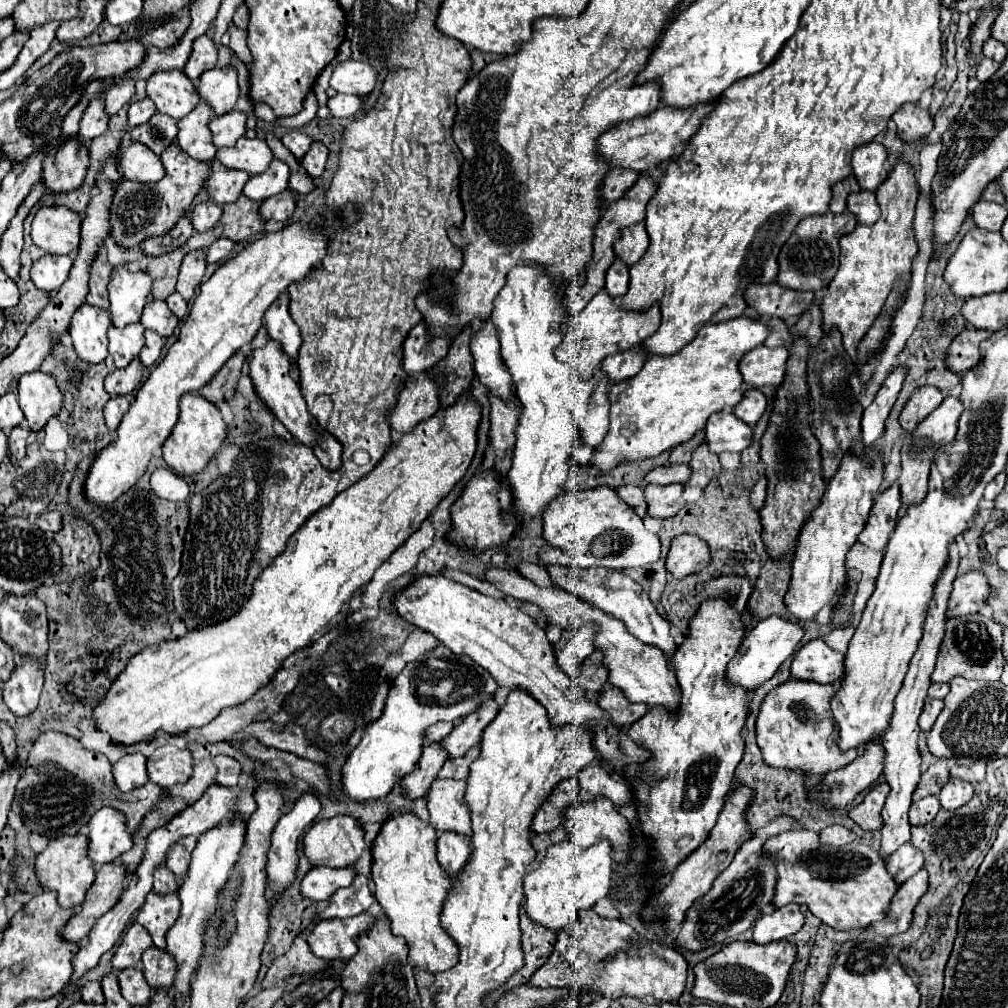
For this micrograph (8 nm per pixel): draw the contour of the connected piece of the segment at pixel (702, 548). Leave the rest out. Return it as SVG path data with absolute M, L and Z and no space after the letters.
M680 534L672 540L668 558L666 558L666 570L674 578L684 578L688 574L700 572L712 562L710 548L702 538L694 534Z

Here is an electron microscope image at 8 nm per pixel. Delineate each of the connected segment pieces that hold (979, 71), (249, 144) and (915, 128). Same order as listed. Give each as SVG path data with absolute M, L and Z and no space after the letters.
M984 58L984 60L978 64L978 68L976 68L976 78L978 78L980 82L986 82L990 76L994 76L994 72L998 72L998 68L1000 68L998 62Z
M242 136L242 138L236 142L236 146L218 148L216 158L218 158L218 162L222 162L226 168L244 170L244 172L248 172L250 176L254 176L254 174L264 172L274 156L272 156L272 152L270 152L266 140L260 140L260 138L250 140L250 138Z
M906 104L892 116L892 120L898 126L896 136L902 142L920 142L934 128L934 120L928 110L920 110L918 104Z

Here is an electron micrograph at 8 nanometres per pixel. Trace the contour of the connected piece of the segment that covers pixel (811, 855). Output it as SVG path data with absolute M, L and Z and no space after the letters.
M796 828L768 838L764 852L778 860L774 906L786 906L792 902L806 904L816 918L834 930L858 930L868 928L872 922L882 922L886 918L886 908L898 890L896 880L878 852L858 842L842 848L822 846L816 832Z

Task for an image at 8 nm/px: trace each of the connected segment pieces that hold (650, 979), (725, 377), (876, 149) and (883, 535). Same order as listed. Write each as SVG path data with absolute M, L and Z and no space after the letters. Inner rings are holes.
M582 914L582 918L576 924L570 924L570 928L562 928L562 932L558 932L558 940L554 944L552 954L548 956L546 964L534 972L528 984L536 988L594 990L608 998L652 996L658 1002L676 1002L684 992L686 978L688 962L676 948L662 946L658 940L648 940L636 934L636 930L622 920L608 920L596 914ZM596 928L600 932L596 932ZM610 954L616 956L606 966L598 968L600 960Z
M740 316L700 328L698 336L674 356L650 356L640 374L610 388L610 430L590 462L606 472L624 460L652 458L690 440L710 414L734 408L742 400L744 380L738 364L746 352L762 346L768 334L770 326L764 320Z
M870 142L864 146L858 146L852 154L852 168L854 176L862 190L876 190L882 180L886 180L886 158L888 152L880 142Z
M892 484L876 498L866 528L858 536L858 542L882 552L886 548L888 536L894 532L898 510L900 510L900 492L898 492L898 484Z

